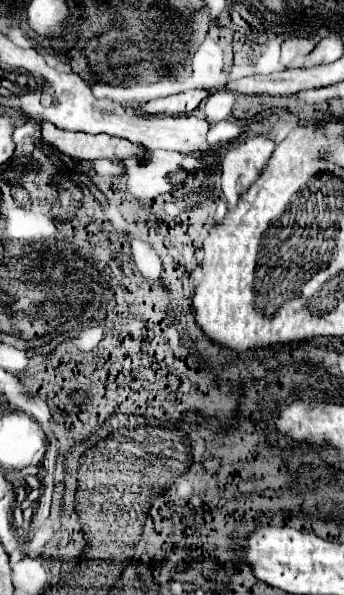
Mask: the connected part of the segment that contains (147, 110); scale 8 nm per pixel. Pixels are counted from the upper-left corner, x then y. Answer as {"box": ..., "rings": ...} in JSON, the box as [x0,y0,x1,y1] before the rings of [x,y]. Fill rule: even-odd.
{"box":[139,88,219,116],"rings":[[[191,88],[191,90],[179,92],[179,94],[171,94],[165,98],[143,102],[139,106],[139,112],[143,112],[143,114],[169,114],[169,116],[189,114],[199,106],[199,102],[203,98],[209,98],[217,90],[219,88]]]}

